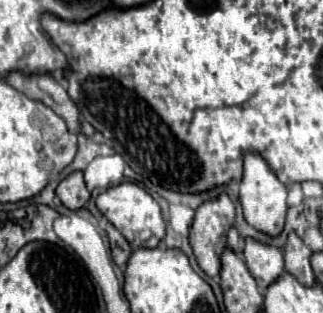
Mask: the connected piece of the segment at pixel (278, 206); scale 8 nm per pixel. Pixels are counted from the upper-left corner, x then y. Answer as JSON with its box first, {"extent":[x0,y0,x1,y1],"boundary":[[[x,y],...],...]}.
{"extent":[240,153,286,237],"boundary":[[[248,153],[244,157],[244,177],[240,181],[240,203],[244,209],[244,219],[260,233],[268,237],[278,237],[284,229],[286,219],[286,187],[278,181],[278,177],[270,171],[266,161],[256,153]]]}

